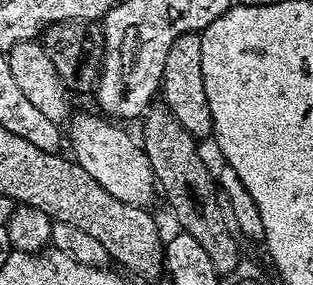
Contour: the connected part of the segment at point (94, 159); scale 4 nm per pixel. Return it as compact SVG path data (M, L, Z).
M74 114L71 115L72 127L69 128L68 134L66 130L67 141L68 138L72 141L70 154L74 161L82 168L86 168L86 172L90 172L90 176L94 176L94 180L98 180L98 184L102 184L102 188L110 192L110 196L118 196L118 200L126 204L147 207L148 193L151 192L152 186L154 190L154 175L150 160L138 145L137 139L135 142L120 127L123 125L105 117Z

